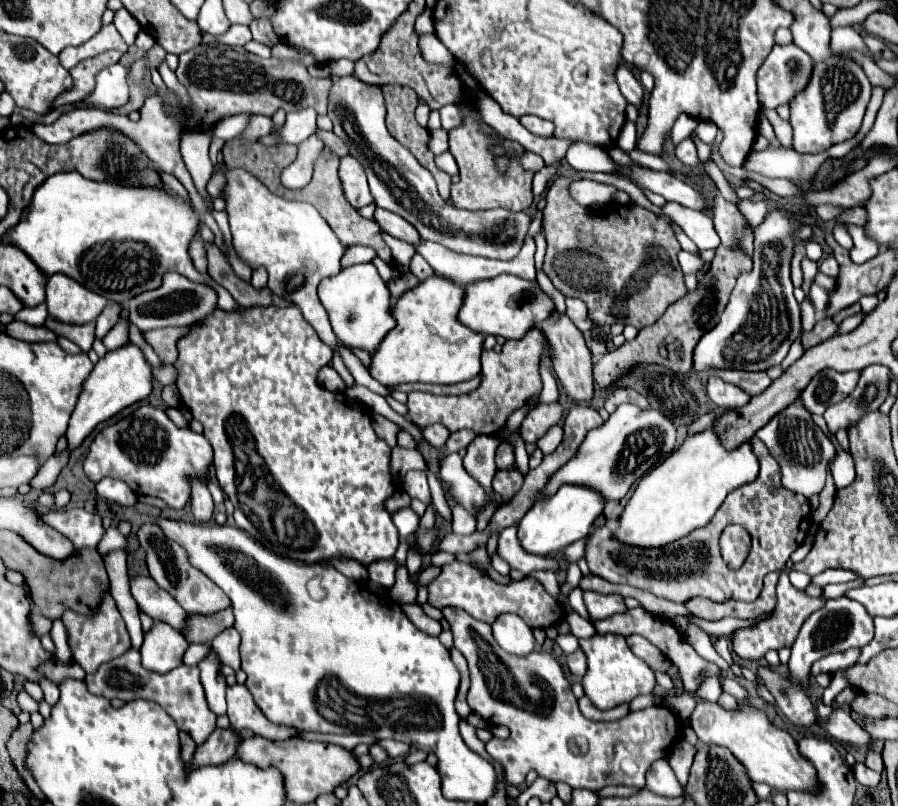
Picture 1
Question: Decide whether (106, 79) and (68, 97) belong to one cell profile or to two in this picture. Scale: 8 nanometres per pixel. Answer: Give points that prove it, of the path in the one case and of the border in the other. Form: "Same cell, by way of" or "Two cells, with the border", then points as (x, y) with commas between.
Two cells, with the border (81, 104), (81, 102), (95, 89), (97, 74), (101, 70), (104, 70), (105, 68), (112, 66), (113, 64), (122, 62)

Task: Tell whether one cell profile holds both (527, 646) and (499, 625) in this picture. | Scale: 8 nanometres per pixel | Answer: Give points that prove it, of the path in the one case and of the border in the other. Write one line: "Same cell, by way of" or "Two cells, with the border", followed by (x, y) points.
Same cell, by way of (511, 640)

